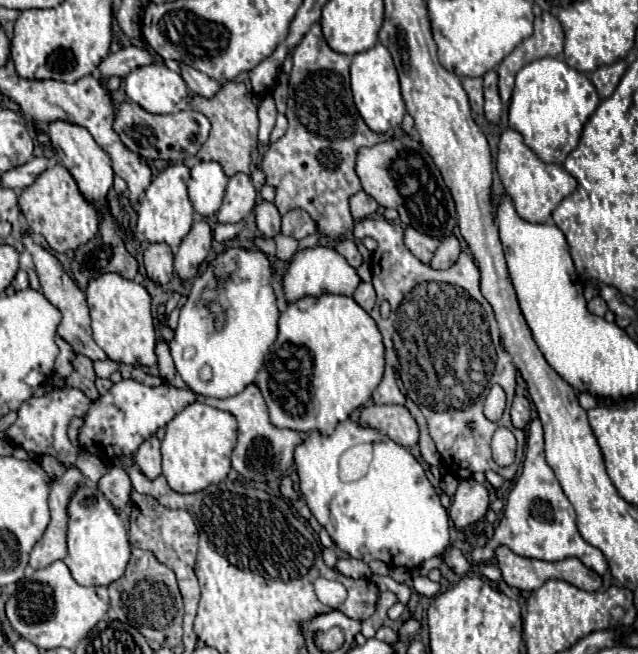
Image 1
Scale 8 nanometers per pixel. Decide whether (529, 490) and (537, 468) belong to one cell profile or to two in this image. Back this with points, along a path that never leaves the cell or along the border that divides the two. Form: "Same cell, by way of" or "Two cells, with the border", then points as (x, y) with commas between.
Same cell, by way of (532, 479)

